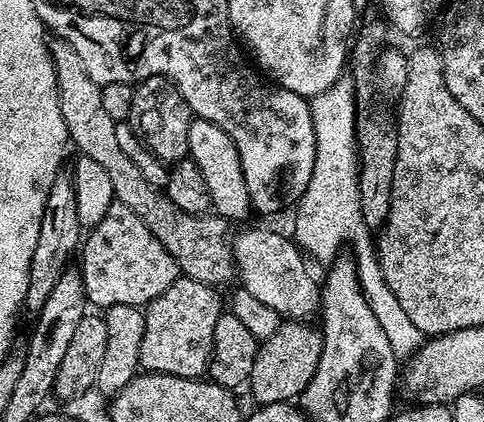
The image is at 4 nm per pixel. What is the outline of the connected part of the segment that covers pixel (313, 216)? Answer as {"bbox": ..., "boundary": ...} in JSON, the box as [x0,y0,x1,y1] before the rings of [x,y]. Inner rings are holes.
{"bbox":[291,73,426,357],"boundary":[[[345,73],[340,79],[330,85],[322,93],[311,96],[308,104],[310,117],[314,121],[314,171],[310,173],[310,183],[302,193],[300,202],[295,204],[296,220],[292,223],[291,234],[294,236],[295,244],[303,249],[309,256],[313,255],[321,265],[327,265],[341,252],[343,243],[349,243],[351,254],[356,261],[358,269],[358,281],[362,285],[362,293],[366,293],[366,301],[370,301],[370,310],[374,317],[378,317],[378,325],[382,325],[386,337],[390,340],[390,349],[398,357],[411,357],[416,354],[420,344],[425,342],[426,336],[406,317],[402,305],[398,305],[398,297],[386,285],[386,277],[382,273],[380,256],[376,254],[373,232],[366,225],[360,208],[360,180],[358,178],[358,148],[356,145],[356,83],[351,74]]]}

